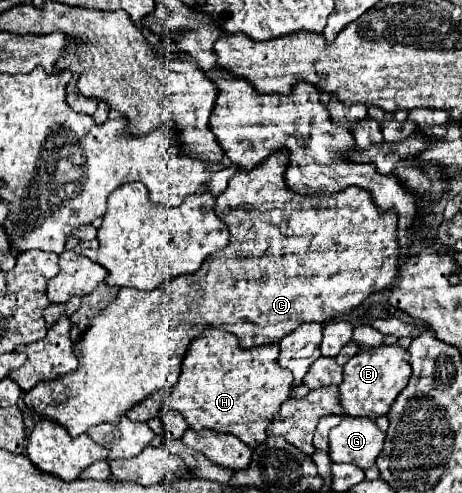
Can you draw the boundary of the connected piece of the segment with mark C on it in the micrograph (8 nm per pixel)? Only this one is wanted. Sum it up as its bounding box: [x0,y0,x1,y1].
[23,152,399,438]

